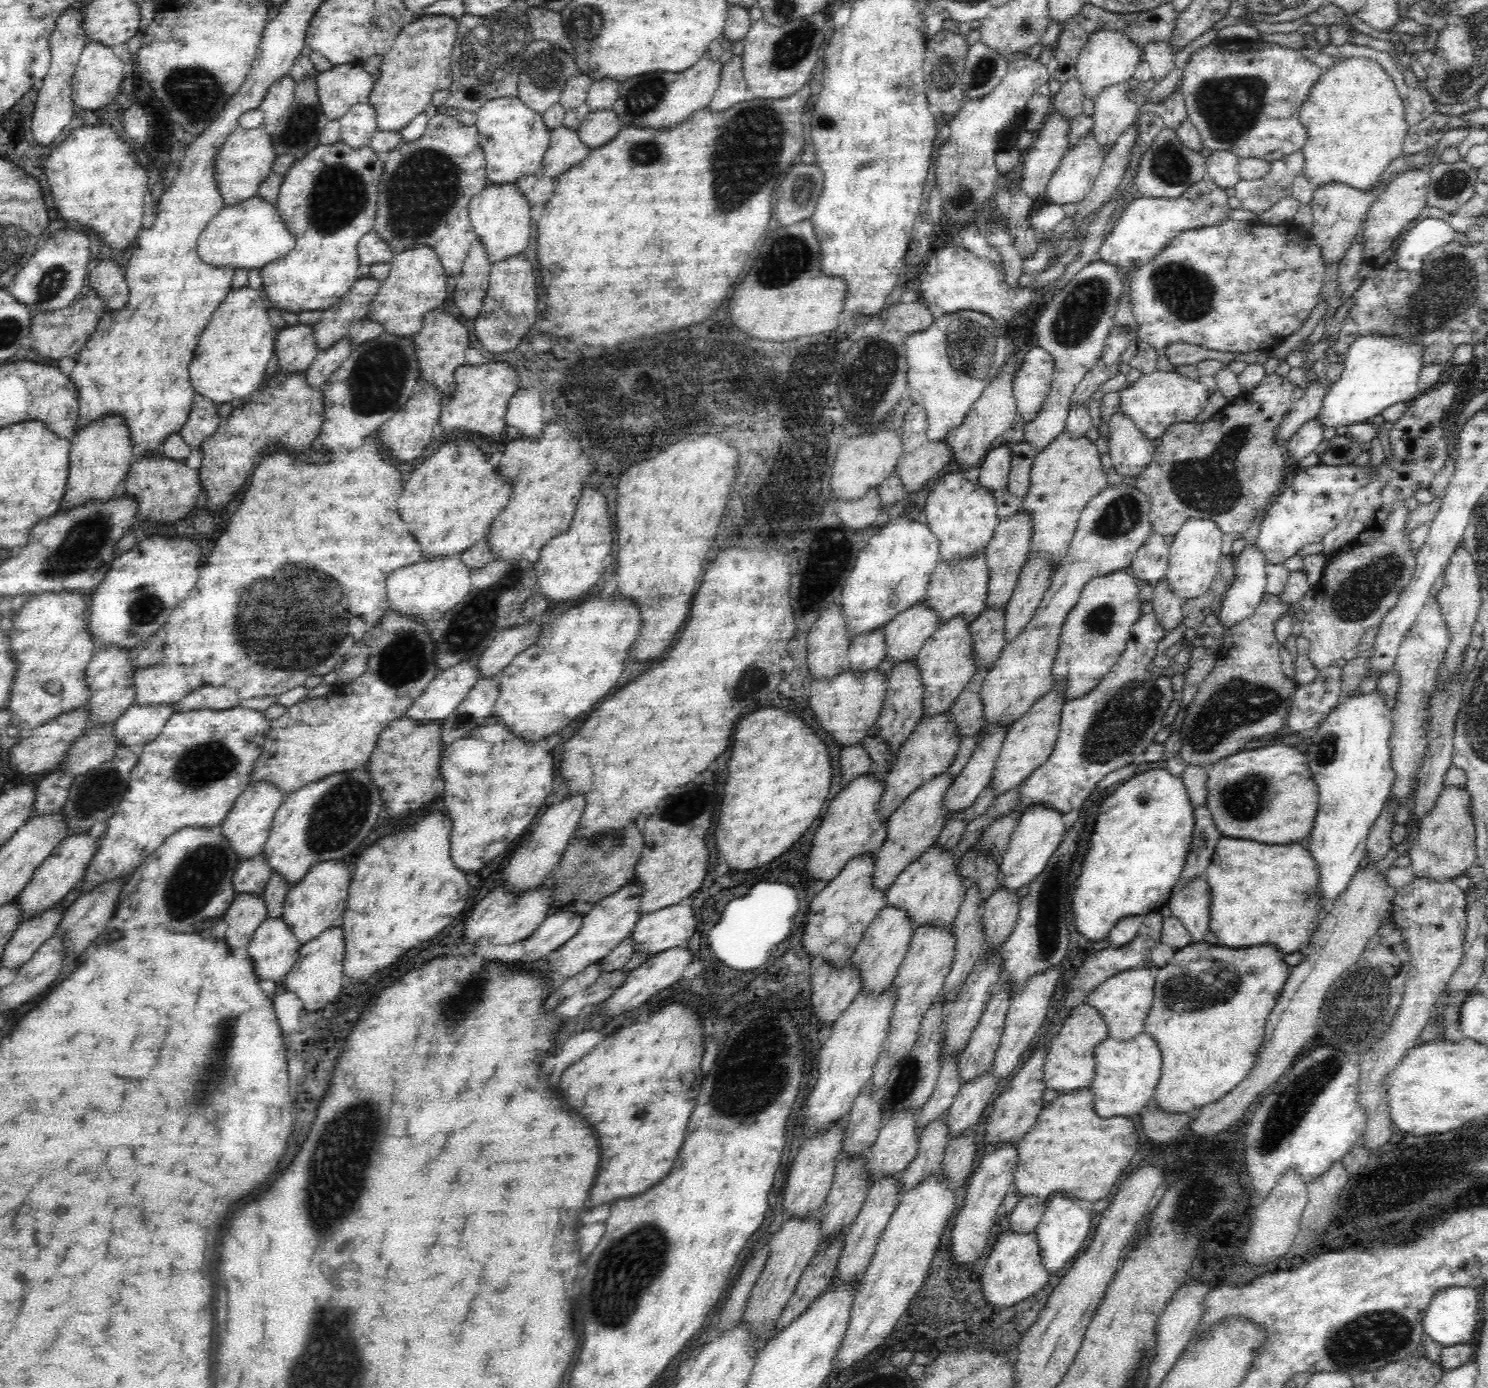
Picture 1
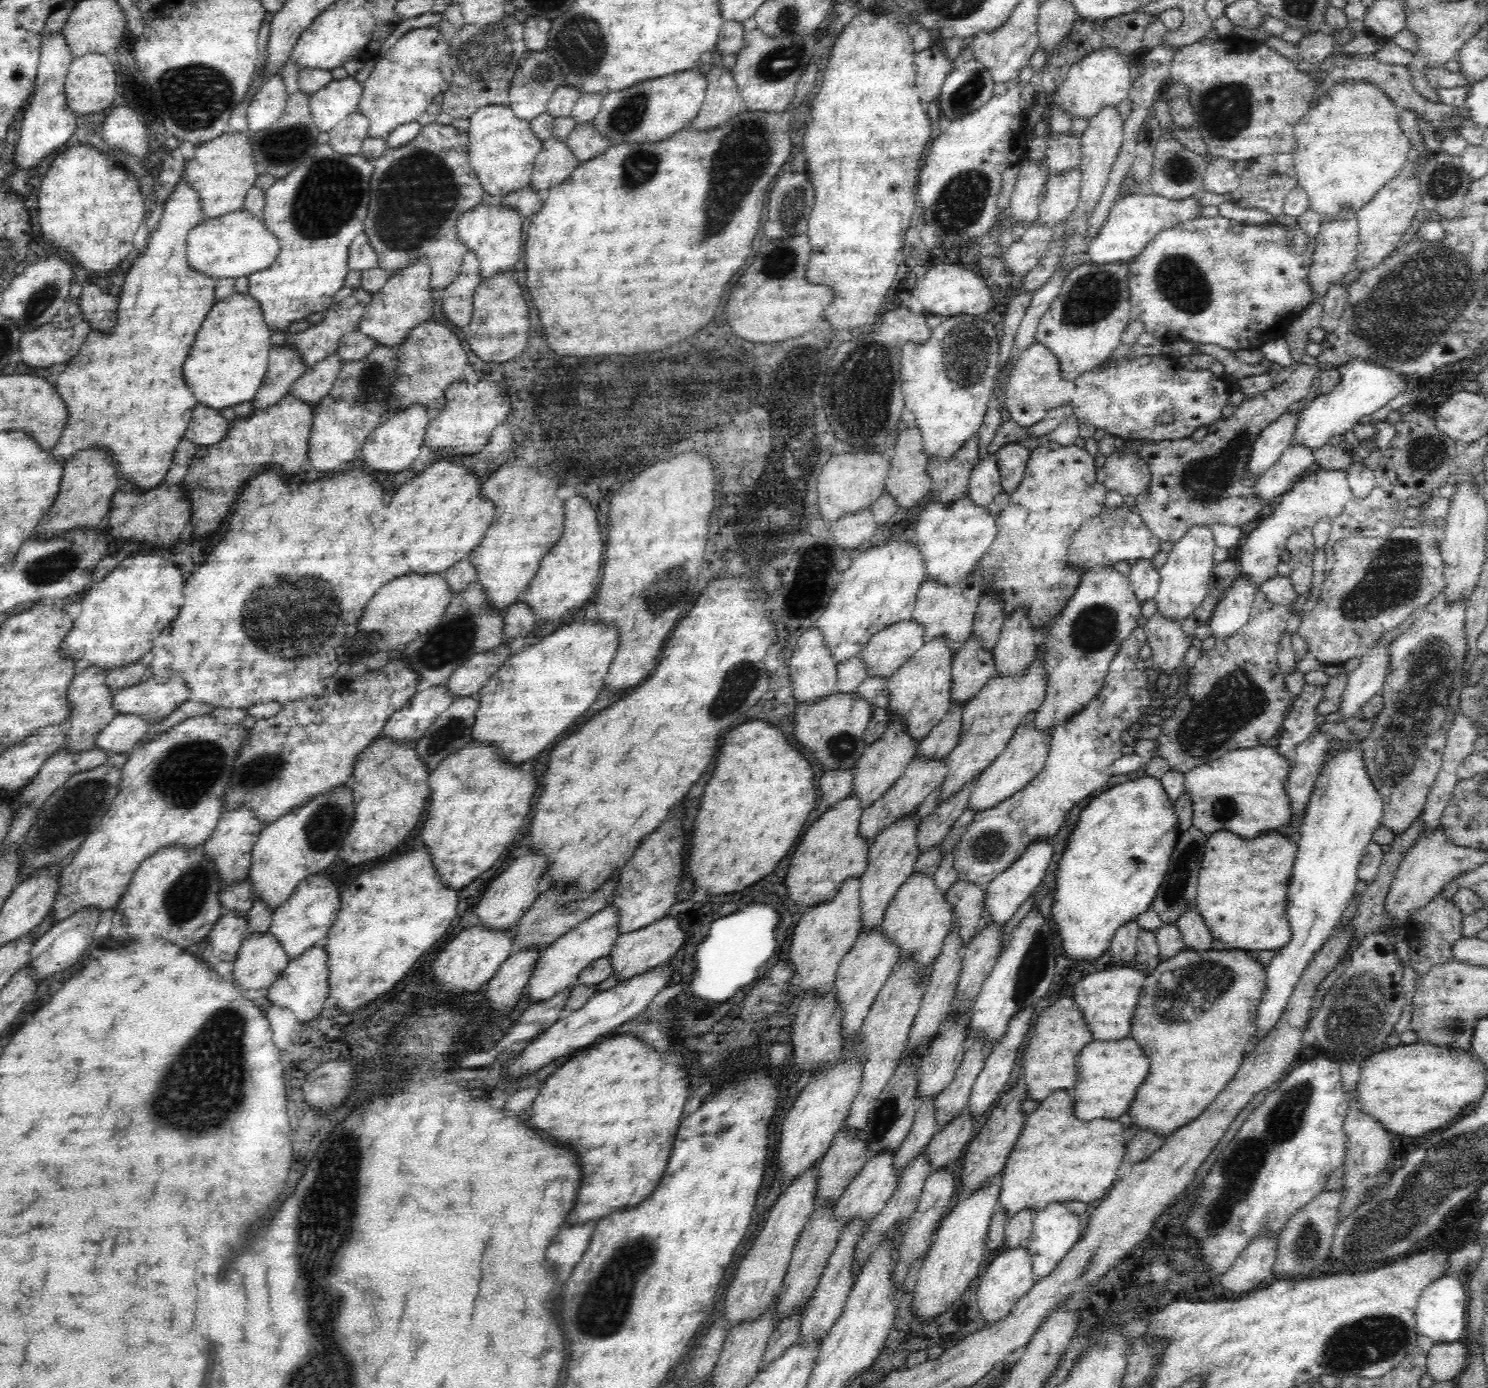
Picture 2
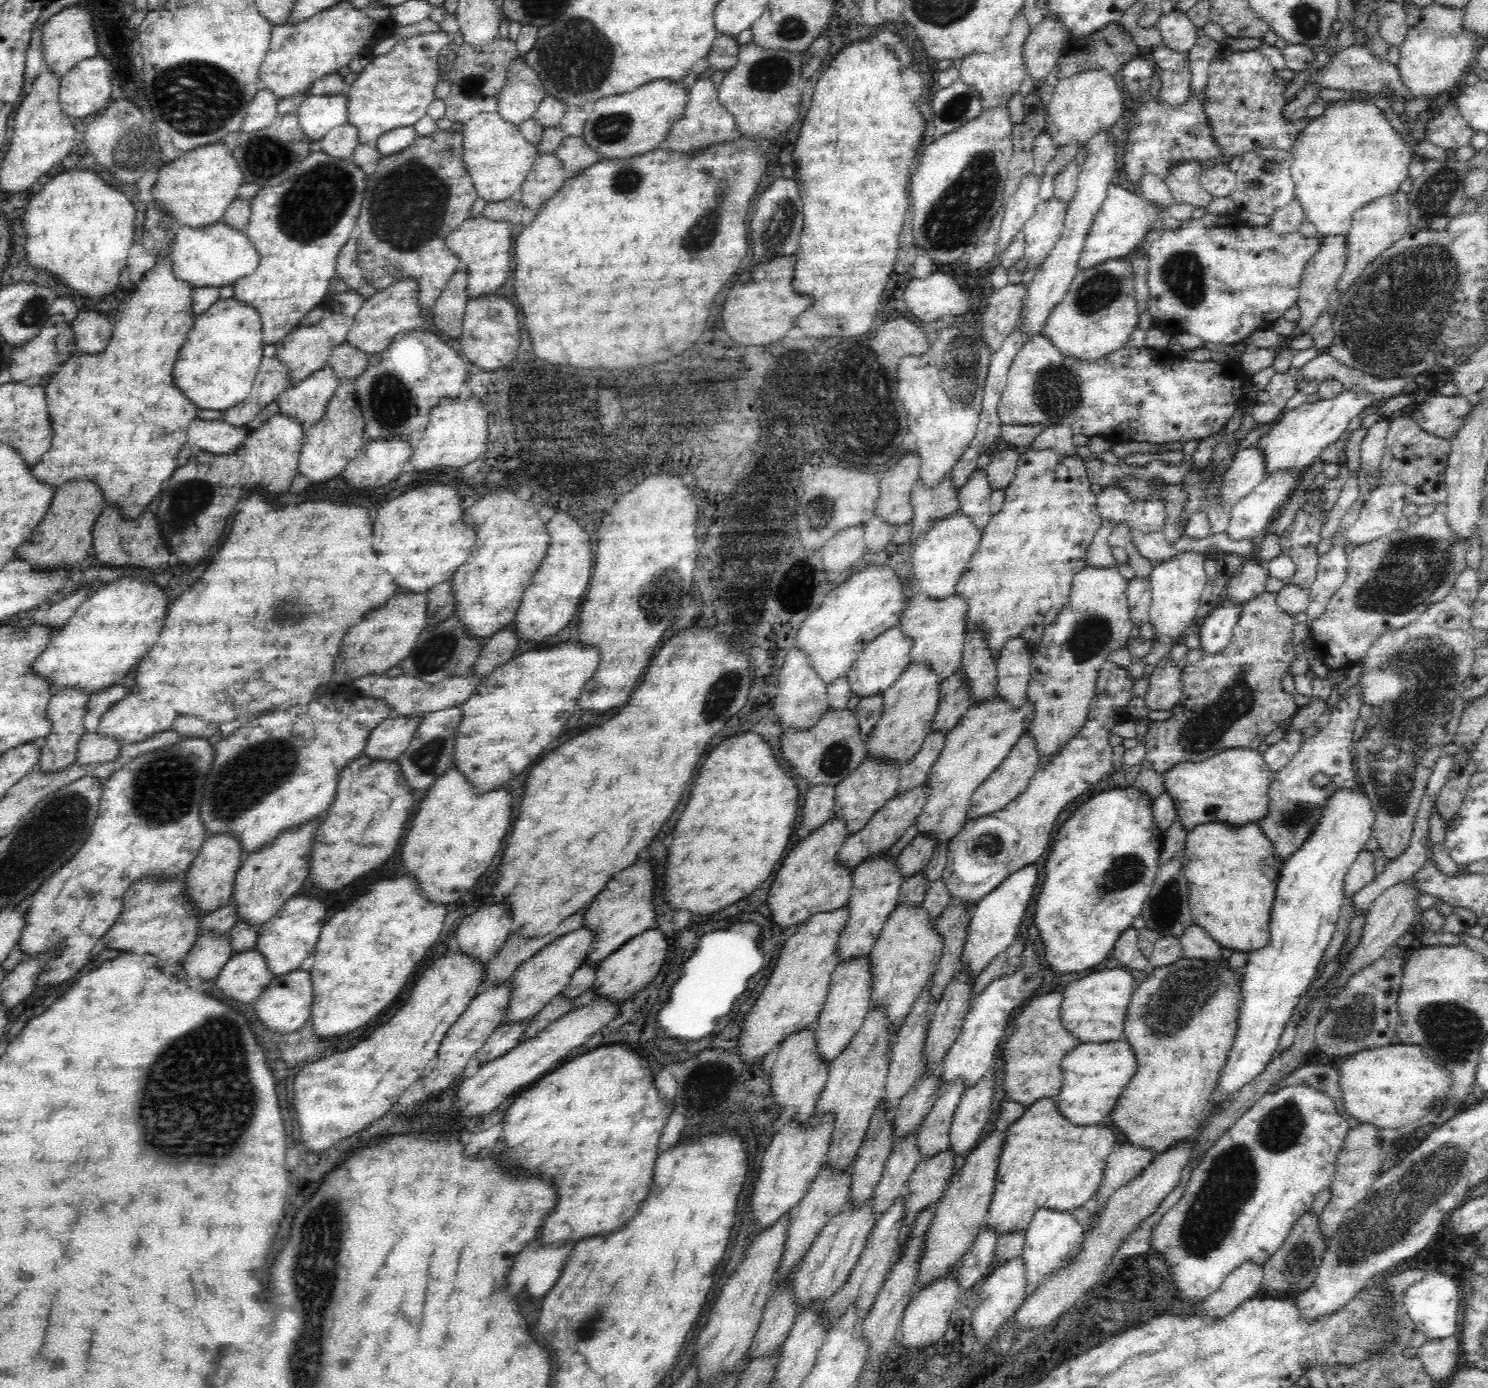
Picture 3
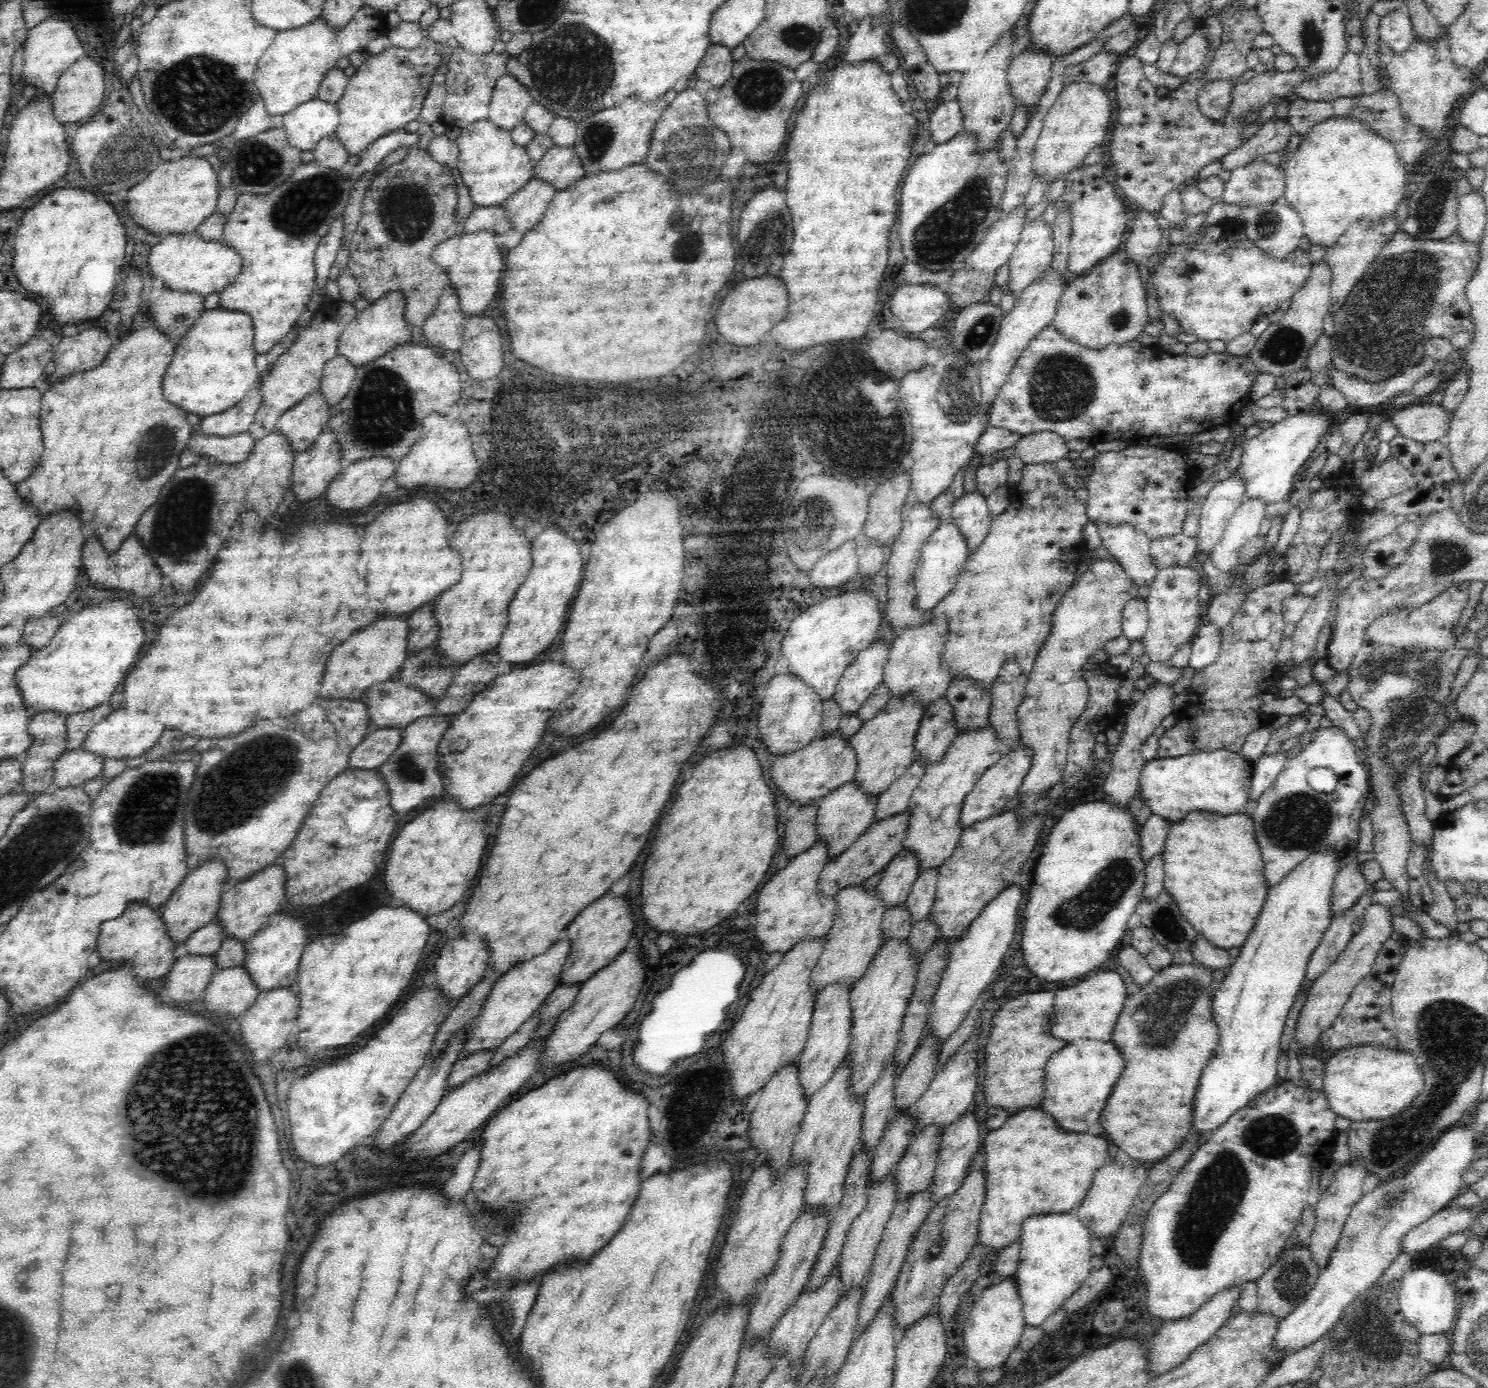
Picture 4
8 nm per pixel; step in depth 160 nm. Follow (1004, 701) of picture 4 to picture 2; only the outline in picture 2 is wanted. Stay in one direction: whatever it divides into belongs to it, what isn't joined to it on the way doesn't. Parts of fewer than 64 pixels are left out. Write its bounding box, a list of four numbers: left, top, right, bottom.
[993,604,1037,674]

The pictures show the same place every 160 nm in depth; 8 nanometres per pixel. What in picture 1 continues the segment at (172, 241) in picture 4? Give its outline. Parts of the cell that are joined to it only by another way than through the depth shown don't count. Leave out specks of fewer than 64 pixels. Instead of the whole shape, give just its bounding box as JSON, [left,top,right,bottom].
[197,194,296,268]

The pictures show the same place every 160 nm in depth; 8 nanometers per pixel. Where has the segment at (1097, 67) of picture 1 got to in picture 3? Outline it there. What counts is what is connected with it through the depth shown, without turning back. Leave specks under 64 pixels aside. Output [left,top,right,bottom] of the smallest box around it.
[1046,68,1127,146]

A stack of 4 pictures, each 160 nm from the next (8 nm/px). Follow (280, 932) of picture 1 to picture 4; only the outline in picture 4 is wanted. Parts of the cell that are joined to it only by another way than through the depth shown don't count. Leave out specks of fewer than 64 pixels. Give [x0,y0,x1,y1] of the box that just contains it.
[202,963,262,1018]

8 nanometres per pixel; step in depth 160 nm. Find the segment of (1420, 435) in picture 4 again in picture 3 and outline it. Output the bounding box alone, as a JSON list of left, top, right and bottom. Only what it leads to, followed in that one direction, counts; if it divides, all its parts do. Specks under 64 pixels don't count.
[1412,393,1472,440]

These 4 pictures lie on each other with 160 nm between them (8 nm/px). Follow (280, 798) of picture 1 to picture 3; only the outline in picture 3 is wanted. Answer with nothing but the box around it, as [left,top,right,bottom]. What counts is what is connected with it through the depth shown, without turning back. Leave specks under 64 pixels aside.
[184,832,244,915]

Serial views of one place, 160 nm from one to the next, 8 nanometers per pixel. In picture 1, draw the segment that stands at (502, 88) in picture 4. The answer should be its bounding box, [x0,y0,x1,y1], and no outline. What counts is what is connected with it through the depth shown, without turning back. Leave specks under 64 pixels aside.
[517,40,581,113]

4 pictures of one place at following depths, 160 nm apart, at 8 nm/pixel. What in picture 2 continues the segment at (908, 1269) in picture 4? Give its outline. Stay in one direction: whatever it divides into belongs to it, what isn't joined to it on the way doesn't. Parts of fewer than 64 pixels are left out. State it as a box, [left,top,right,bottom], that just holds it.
[960,1084,1027,1192]

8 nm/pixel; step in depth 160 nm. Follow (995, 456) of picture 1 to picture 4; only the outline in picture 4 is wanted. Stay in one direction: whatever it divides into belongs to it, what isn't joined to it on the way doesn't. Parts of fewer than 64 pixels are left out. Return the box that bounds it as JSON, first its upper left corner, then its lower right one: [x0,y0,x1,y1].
[951,489,993,553]

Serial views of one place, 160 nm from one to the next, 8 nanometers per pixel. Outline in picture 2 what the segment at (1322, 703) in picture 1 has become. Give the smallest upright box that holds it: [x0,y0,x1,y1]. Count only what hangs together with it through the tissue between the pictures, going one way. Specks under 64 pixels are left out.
[1277,684,1327,755]

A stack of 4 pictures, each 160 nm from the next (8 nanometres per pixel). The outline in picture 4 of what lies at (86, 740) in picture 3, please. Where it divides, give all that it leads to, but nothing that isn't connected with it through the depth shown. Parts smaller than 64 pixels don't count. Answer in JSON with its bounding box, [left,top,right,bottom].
[53,748,106,789]

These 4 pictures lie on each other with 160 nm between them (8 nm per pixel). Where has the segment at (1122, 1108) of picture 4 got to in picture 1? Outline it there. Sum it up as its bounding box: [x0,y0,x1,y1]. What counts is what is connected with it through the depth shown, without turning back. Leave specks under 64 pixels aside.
[1144,943,1291,1113]

